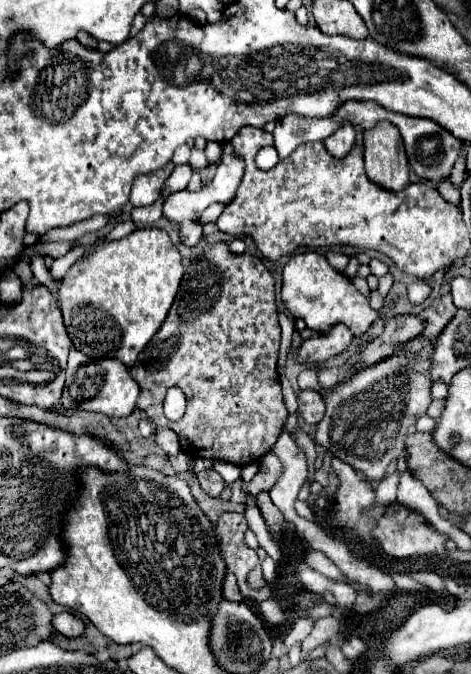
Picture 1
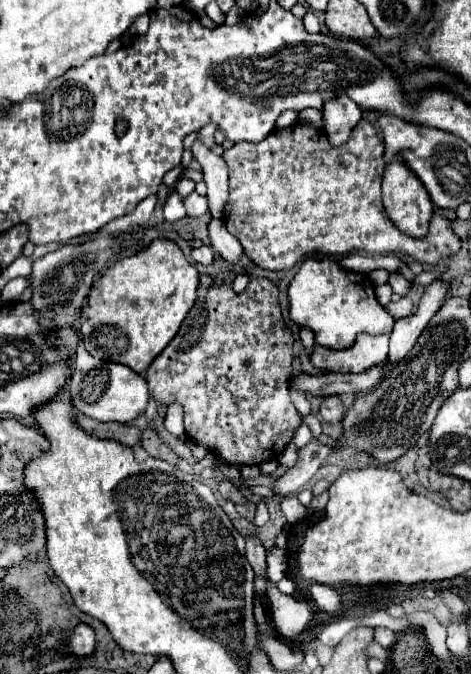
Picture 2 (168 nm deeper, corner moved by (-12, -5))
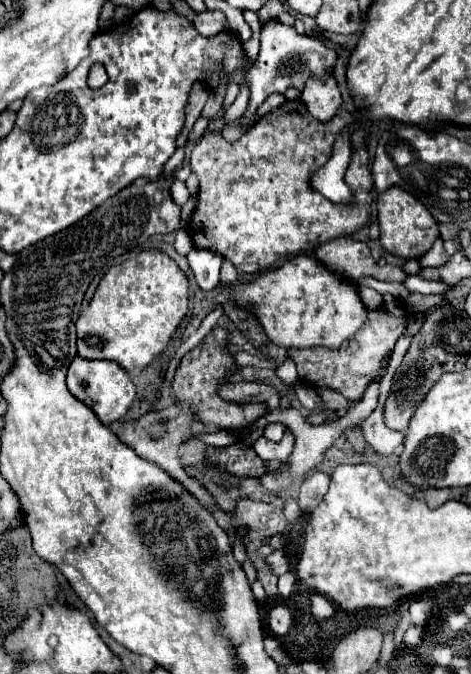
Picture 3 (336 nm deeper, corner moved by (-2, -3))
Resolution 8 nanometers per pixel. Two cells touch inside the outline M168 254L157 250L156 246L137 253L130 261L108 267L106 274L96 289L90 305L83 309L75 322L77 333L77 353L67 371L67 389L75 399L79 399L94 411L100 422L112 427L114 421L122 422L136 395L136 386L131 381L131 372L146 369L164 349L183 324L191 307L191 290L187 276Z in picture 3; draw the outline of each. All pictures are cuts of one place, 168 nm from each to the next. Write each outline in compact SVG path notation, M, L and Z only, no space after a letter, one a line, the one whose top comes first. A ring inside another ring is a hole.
M156 246L137 253L130 261L108 267L90 305L75 322L78 355L114 361L128 374L146 369L161 356L191 309L190 285L184 274L176 261Z
M76 355L67 371L67 389L75 399L79 399L94 411L100 422L112 427L114 421L122 422L136 395L136 386L130 374L118 363L106 360L88 360Z

